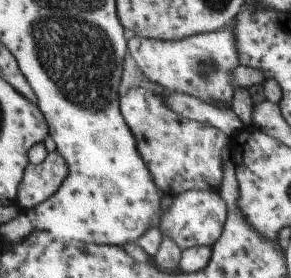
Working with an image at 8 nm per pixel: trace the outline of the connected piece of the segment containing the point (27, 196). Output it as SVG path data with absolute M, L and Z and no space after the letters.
M59 151L49 152L47 159L39 165L30 162L21 183L18 208L31 210L40 206L61 189L67 177L69 165Z

